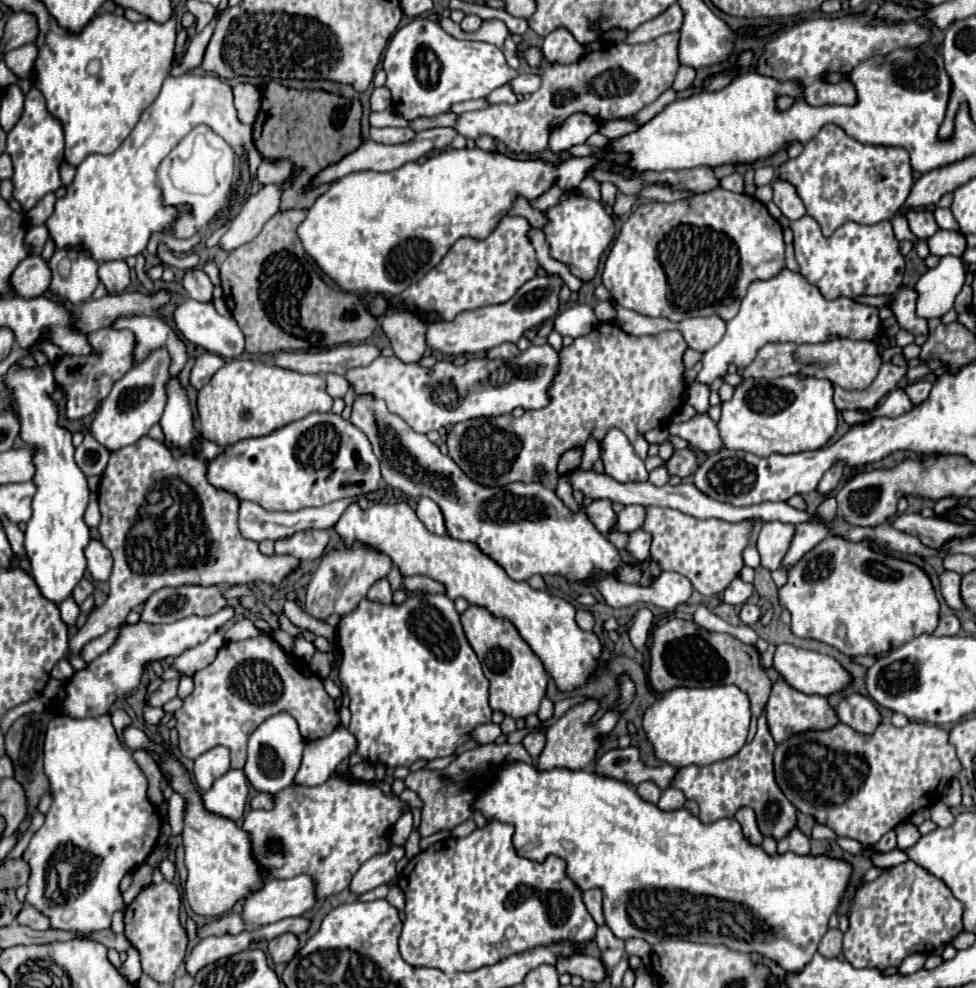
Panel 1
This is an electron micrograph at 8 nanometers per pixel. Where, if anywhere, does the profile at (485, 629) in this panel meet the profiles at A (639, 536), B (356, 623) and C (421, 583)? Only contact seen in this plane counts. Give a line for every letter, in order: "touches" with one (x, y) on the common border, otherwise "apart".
A: apart
B: touches (479, 662)
C: apart

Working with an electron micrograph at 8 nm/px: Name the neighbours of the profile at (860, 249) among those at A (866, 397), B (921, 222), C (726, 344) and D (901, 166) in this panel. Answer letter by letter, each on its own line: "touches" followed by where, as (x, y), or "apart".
A: apart
B: apart
C: touches (819, 289)
D: touches (843, 224)

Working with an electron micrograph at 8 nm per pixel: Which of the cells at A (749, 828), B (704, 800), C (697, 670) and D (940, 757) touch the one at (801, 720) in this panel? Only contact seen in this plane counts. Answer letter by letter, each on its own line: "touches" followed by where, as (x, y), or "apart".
A: apart
B: touches (769, 729)
C: touches (768, 698)
D: touches (808, 729)

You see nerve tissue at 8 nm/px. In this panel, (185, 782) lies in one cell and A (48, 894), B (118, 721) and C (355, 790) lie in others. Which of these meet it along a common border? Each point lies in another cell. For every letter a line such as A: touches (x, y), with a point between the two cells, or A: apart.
A: touches (123, 745)
B: touches (124, 728)
C: touches (250, 853)

